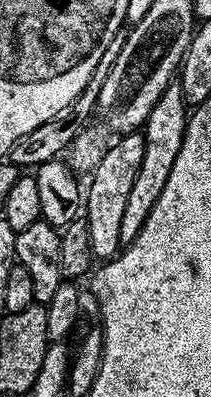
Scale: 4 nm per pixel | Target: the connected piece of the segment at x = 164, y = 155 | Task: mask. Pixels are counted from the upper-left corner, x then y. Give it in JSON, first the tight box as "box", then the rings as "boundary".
{"box":[119,80,189,246],"boundary":[[[173,80],[170,85],[159,95],[159,103],[151,107],[151,115],[147,115],[143,132],[143,163],[139,163],[139,175],[135,175],[135,183],[131,187],[131,195],[127,198],[123,220],[119,230],[119,239],[122,246],[132,243],[135,235],[147,223],[147,215],[151,215],[151,207],[155,207],[167,179],[171,176],[171,167],[175,167],[175,159],[179,155],[179,149],[183,147],[183,135],[185,125],[189,121],[187,102],[181,90],[180,80]]]}

